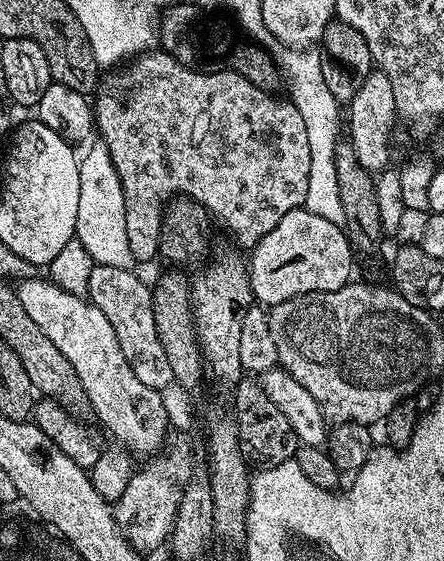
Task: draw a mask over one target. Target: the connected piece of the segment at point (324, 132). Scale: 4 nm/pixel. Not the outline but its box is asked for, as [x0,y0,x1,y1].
[275,46,344,224]

